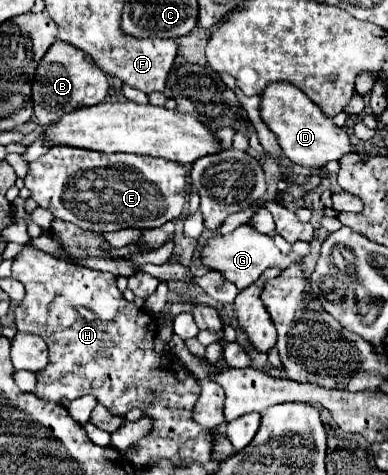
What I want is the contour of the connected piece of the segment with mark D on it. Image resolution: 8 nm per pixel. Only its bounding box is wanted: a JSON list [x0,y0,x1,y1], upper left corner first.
[260,83,350,169]

